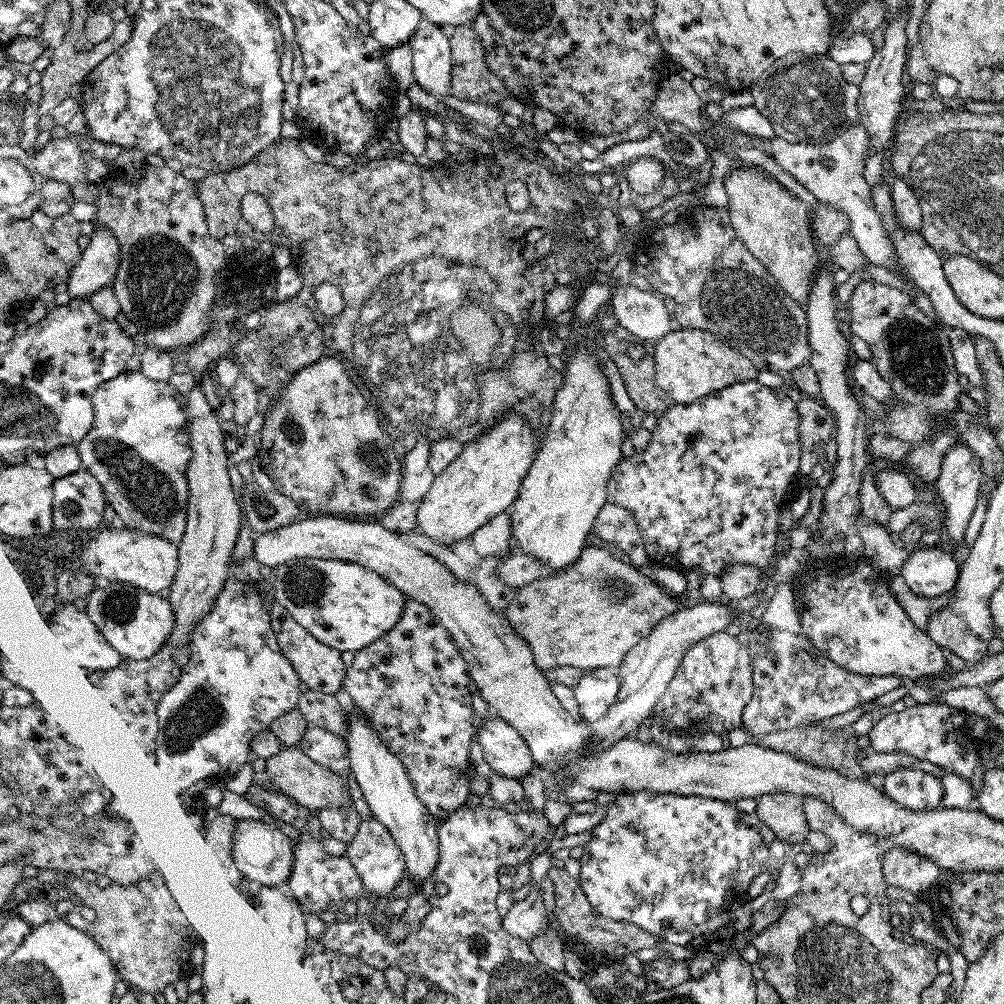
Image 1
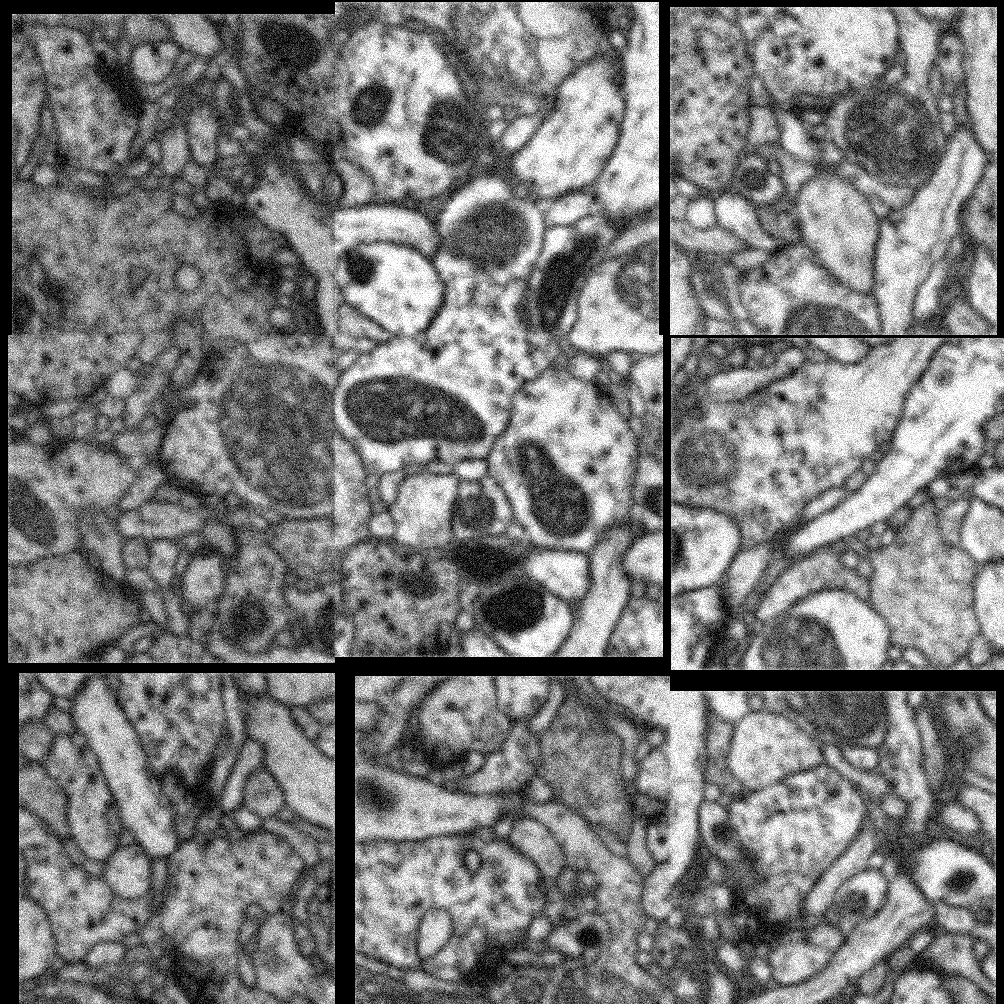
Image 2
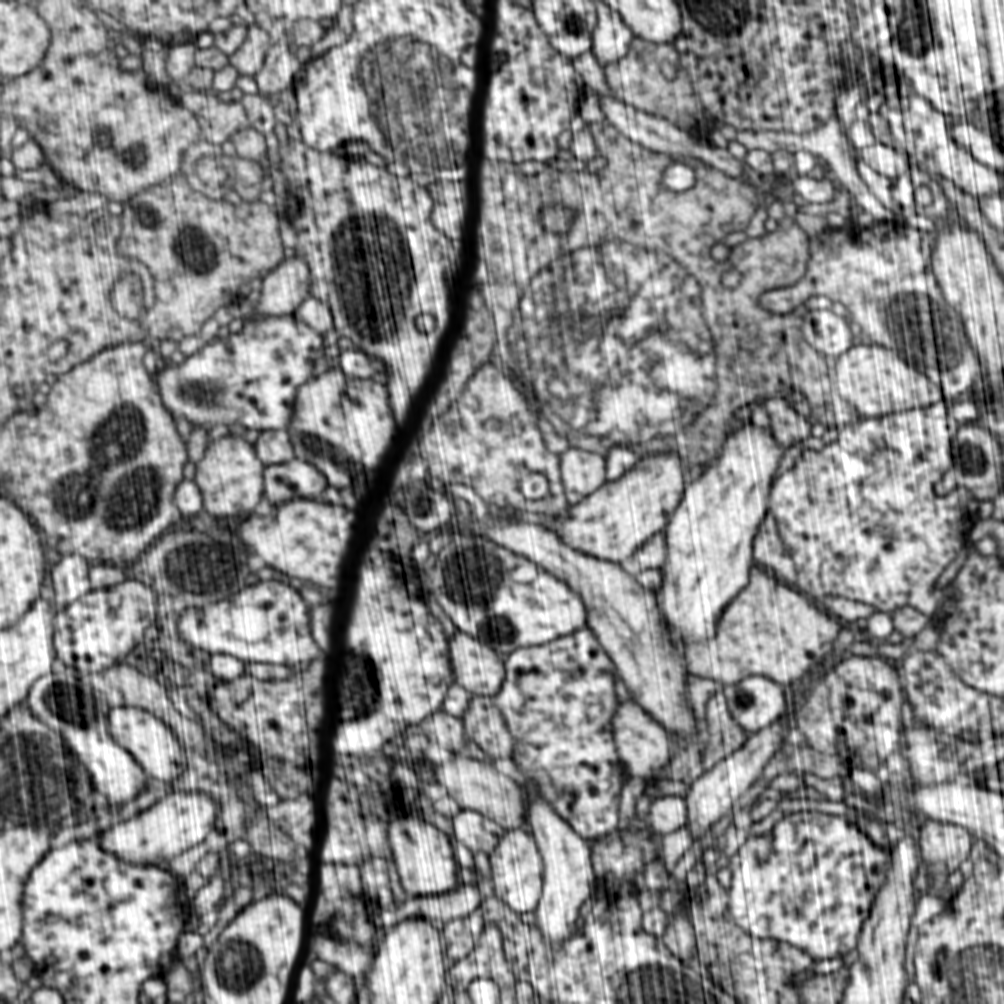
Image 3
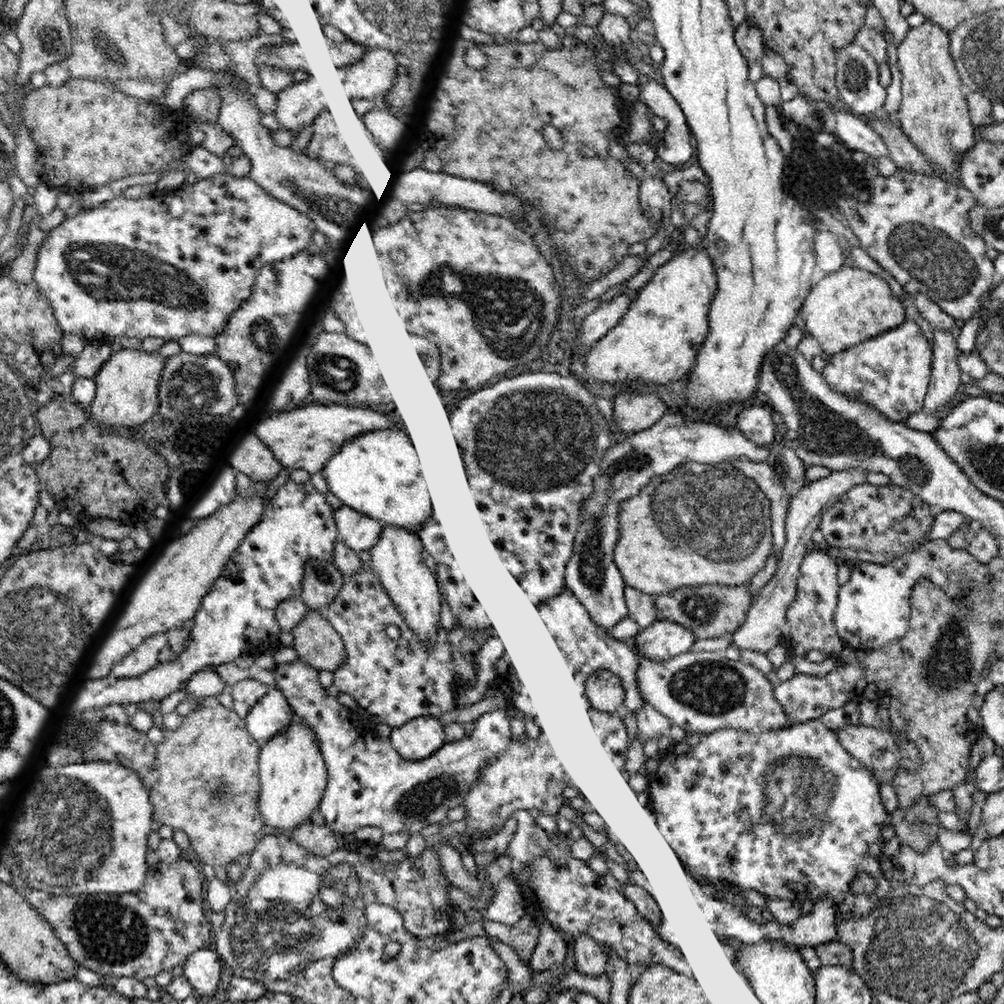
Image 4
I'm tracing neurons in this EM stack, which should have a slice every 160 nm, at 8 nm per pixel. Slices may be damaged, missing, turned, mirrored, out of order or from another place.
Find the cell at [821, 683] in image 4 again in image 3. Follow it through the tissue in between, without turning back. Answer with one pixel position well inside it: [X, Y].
[940, 699]

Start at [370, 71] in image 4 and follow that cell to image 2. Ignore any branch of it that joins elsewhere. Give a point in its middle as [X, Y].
[205, 579]

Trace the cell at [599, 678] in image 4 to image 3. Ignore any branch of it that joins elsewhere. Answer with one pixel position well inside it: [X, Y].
[642, 742]

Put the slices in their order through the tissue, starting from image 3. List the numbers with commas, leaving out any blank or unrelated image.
3, 1, 2, 4

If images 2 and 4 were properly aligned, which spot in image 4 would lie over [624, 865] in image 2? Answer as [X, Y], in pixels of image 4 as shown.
[951, 788]

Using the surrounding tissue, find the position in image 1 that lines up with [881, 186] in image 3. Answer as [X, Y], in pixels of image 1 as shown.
[688, 171]

